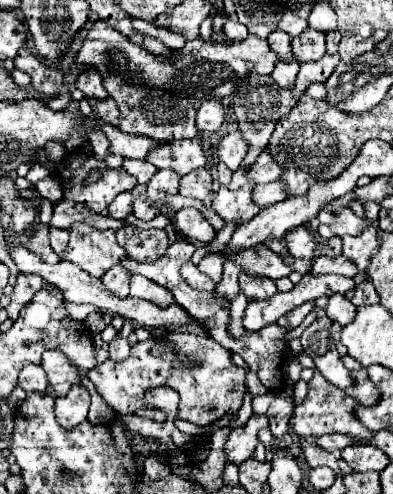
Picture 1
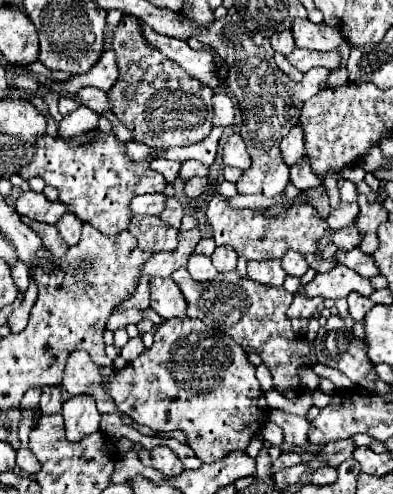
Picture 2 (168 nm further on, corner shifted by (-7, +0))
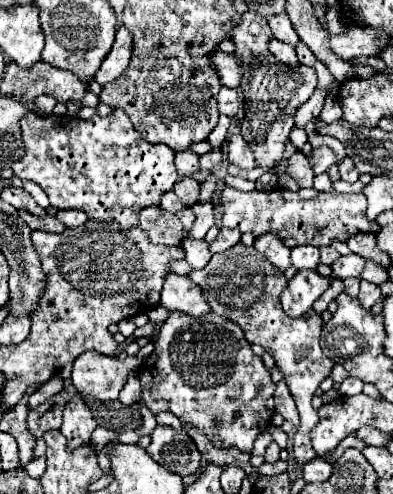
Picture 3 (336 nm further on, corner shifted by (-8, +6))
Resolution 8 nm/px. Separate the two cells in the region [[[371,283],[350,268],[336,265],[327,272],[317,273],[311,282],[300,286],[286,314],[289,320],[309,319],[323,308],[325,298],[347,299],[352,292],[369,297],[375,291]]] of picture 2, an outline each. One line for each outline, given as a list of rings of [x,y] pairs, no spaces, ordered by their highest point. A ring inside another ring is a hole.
[[[336,265],[327,272],[317,273],[311,282],[300,286],[296,295],[301,295],[304,299],[321,297],[338,300],[347,299],[349,294],[356,292],[360,296],[369,297],[375,291],[371,283],[350,268]]]
[[[294,295],[291,304],[286,312],[289,320],[294,318],[311,318],[323,308],[324,298],[316,297],[315,299],[304,299],[301,295]]]

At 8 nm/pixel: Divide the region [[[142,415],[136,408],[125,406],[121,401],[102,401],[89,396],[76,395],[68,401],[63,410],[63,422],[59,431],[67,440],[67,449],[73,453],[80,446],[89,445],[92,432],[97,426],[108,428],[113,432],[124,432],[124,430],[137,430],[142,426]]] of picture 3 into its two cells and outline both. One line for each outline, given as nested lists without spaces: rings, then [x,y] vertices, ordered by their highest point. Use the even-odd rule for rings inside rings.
[[[81,395],[68,401],[63,410],[63,422],[59,431],[67,440],[67,449],[73,453],[80,446],[89,445],[92,432],[98,426]]]
[[[81,396],[83,402],[90,409],[90,413],[98,426],[124,432],[124,430],[137,430],[142,426],[142,415],[136,408],[125,406],[121,401],[102,401],[89,396]]]

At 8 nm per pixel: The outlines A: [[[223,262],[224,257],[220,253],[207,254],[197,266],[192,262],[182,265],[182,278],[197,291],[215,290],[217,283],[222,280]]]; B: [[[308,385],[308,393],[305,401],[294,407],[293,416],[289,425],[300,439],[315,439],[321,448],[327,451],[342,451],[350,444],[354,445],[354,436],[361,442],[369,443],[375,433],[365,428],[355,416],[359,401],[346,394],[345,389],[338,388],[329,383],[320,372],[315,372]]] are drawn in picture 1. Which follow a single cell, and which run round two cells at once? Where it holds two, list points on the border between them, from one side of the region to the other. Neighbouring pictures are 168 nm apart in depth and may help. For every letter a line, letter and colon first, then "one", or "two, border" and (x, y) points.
A: two, border (197, 265), (206, 274), (216, 283)
B: two, border (353, 436), (351, 434), (333, 432), (315, 439)

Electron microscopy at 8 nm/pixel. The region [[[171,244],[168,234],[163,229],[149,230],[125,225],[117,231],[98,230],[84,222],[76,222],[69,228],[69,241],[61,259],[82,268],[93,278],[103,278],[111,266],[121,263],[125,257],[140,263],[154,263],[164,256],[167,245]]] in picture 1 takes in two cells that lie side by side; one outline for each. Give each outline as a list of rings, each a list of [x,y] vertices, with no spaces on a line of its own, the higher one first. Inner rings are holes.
[[[84,222],[69,228],[69,241],[61,259],[82,268],[93,278],[103,278],[111,266],[121,263],[127,252],[118,244],[115,231],[98,230]]]
[[[125,225],[115,231],[118,244],[127,252],[127,257],[140,263],[154,263],[164,256],[167,245],[171,244],[168,234],[163,229],[149,230]]]

